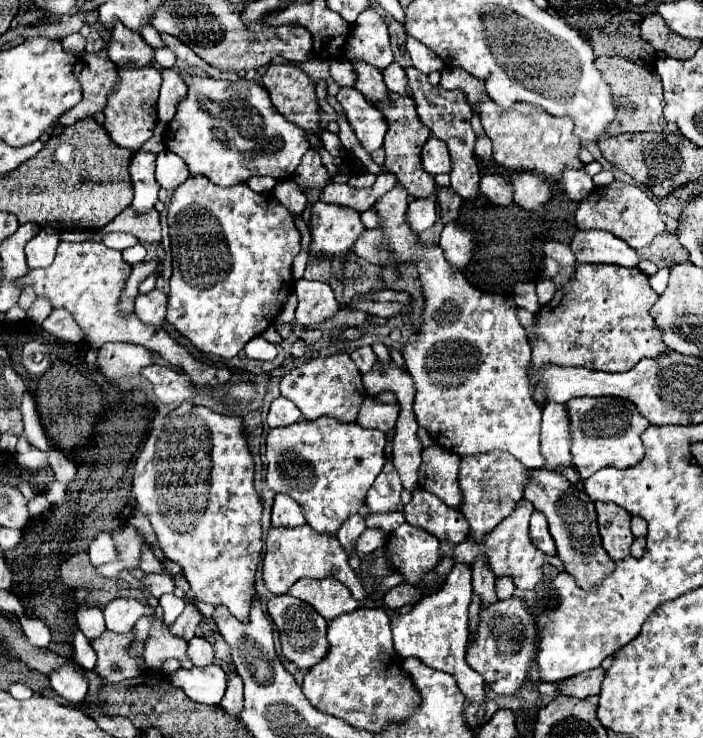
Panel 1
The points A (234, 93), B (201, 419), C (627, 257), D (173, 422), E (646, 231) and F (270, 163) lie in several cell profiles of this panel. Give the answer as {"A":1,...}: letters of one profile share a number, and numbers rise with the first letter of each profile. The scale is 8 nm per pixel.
{"A":1,"B":2,"C":3,"D":2,"E":4,"F":1}

